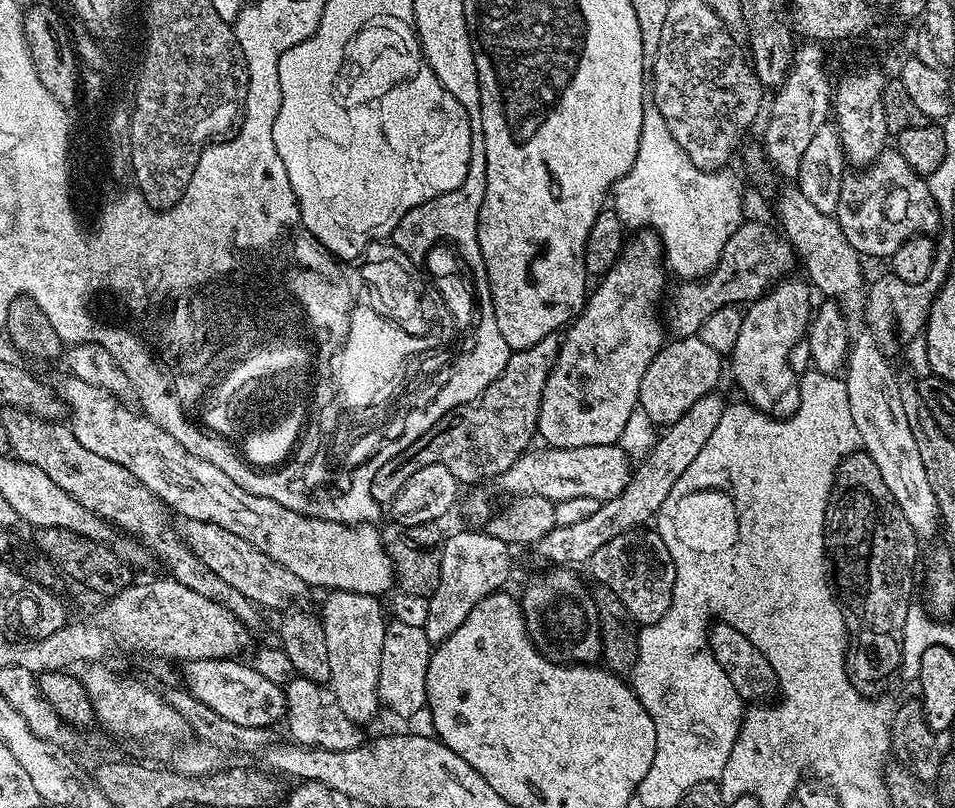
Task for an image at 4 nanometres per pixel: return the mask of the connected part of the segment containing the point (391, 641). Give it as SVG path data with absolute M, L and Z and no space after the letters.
M395 620L385 627L382 660L379 662L379 698L381 705L400 720L407 720L415 711L427 705L426 670L429 669L433 647L423 627L409 626Z

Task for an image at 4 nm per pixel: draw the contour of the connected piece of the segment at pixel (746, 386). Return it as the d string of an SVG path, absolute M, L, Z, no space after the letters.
M792 279L773 284L759 300L747 305L738 342L730 353L732 376L744 391L743 399L758 411L776 418L786 417L796 409L798 376L792 372L787 356L805 335L814 312L814 304L808 301L809 285L803 279Z

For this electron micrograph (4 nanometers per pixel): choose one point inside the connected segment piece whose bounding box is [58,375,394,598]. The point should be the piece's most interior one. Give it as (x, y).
(342, 557)

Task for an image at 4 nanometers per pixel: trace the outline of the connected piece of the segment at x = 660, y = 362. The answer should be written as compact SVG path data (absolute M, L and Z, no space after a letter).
M699 335L669 339L654 362L646 366L646 374L642 374L638 407L646 414L648 424L667 426L678 422L678 418L682 418L682 414L686 414L686 410L698 402L698 398L717 391L720 362L722 356L706 346Z

